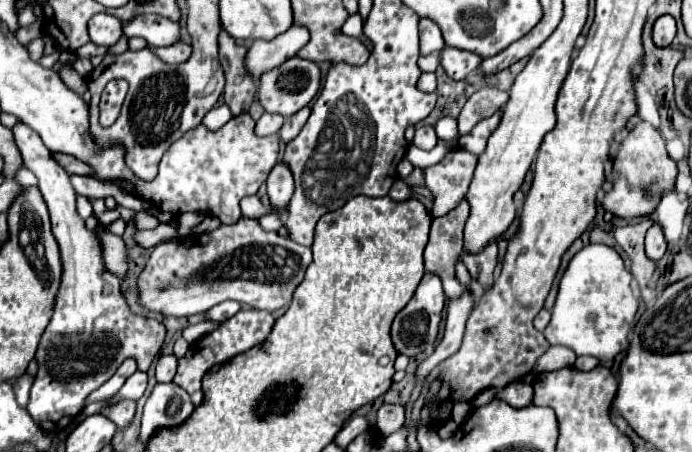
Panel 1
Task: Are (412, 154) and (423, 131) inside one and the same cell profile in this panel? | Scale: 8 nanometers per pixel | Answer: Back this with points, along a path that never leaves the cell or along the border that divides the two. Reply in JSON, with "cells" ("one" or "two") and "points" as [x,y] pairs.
{"cells":"two","points":[[411,145],[417,146],[419,149],[425,151],[433,150],[436,147],[436,144],[438,143],[439,139]]}

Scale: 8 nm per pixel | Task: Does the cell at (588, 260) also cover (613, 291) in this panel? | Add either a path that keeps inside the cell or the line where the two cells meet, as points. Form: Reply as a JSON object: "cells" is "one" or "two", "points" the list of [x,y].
{"cells":"one","points":[[607,273]]}

